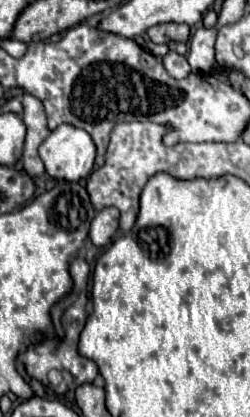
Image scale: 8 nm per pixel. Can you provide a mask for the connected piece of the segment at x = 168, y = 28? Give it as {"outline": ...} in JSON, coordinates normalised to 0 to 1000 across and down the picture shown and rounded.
{"outline":[[[644,55],[588,70],[588,84],[612,103],[676,103],[676,98],[748,98],[756,94],[756,60],[716,55]]]}

